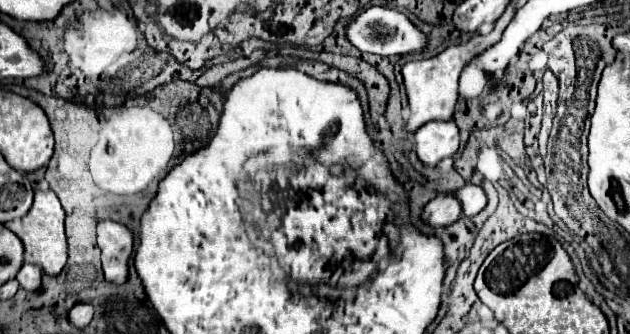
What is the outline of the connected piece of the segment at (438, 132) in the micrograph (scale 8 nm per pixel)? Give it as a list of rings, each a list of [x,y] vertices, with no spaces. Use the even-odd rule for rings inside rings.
[[[455,119],[429,121],[415,131],[417,157],[425,165],[437,165],[445,157],[451,157],[459,149],[461,137]]]

